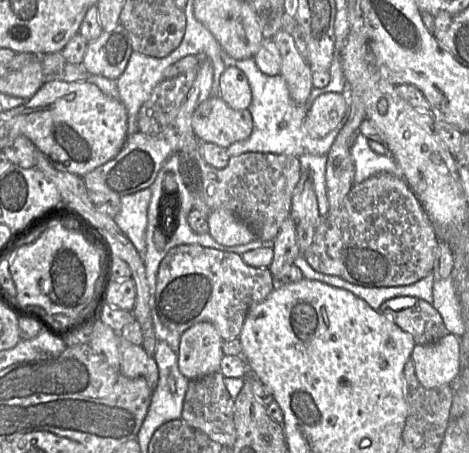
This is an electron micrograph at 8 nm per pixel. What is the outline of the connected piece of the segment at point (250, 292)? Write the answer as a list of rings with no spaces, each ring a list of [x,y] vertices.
[[[197,244],[172,248],[161,261],[156,283],[155,306],[161,323],[182,335],[199,322],[209,322],[224,341],[237,339],[249,310],[265,300],[276,282],[268,268],[247,265],[241,255]]]

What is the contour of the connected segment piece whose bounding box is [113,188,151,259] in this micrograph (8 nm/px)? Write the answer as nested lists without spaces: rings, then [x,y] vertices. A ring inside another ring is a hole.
[[[150,188],[122,196],[120,211],[113,218],[121,231],[135,246],[142,259],[146,252],[146,227],[150,199]]]

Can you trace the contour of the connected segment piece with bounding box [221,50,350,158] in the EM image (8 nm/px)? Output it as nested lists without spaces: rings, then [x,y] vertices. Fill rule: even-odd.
[[[222,50],[221,58],[226,67],[235,66],[243,71],[248,79],[252,101],[248,110],[252,115],[253,129],[251,135],[242,141],[235,142],[226,148],[230,157],[246,152],[286,154],[299,158],[305,154],[327,155],[338,134],[348,121],[350,107],[339,125],[322,138],[312,138],[305,129],[304,121],[307,110],[304,105],[297,104],[290,96],[285,79],[281,75],[268,76],[261,72],[253,58],[236,60]]]

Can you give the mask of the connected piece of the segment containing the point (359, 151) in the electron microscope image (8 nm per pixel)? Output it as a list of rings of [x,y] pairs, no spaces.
[[[358,133],[351,147],[351,155],[355,164],[354,184],[359,184],[378,173],[389,173],[404,179],[404,175],[395,160],[388,154],[379,155],[371,150],[369,139]]]

